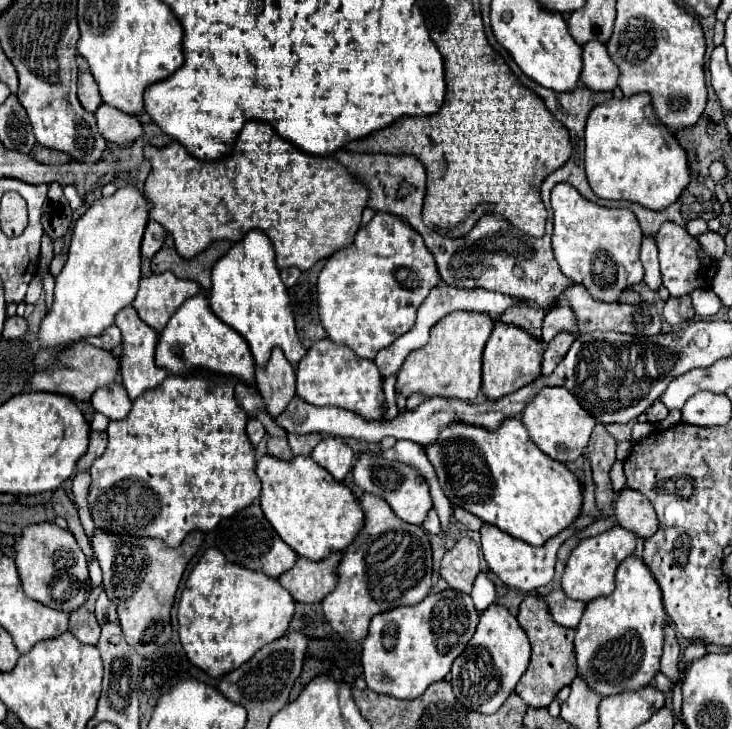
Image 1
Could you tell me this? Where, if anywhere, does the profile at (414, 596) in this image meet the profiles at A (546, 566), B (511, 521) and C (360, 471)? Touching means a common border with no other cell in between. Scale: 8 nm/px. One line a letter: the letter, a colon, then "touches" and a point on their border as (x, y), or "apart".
A: apart
B: apart
C: touches (392, 509)

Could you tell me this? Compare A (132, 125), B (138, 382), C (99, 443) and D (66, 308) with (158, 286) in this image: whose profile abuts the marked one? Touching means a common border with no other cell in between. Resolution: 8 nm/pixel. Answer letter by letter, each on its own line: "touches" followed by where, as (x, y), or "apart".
A: apart
B: touches (142, 320)
C: apart
D: touches (136, 290)

